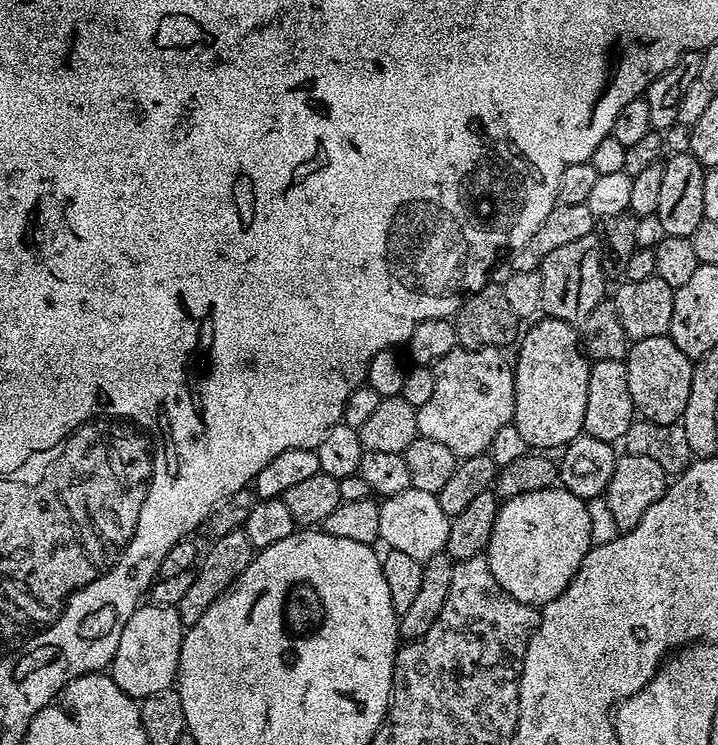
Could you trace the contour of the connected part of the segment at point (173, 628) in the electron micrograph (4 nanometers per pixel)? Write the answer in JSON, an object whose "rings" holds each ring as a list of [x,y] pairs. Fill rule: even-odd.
{"rings":[[[141,603],[134,614],[130,614],[130,622],[122,626],[122,638],[110,665],[112,681],[137,702],[150,694],[158,694],[158,690],[173,687],[185,631],[186,626],[174,606]]]}

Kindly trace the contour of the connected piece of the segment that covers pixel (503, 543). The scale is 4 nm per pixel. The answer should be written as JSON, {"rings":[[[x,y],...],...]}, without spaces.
{"rings":[[[563,486],[534,490],[534,494],[518,494],[518,498],[503,501],[500,513],[496,515],[494,530],[490,534],[487,557],[490,562],[490,574],[498,578],[498,586],[506,590],[518,602],[526,602],[533,606],[543,606],[554,602],[566,586],[574,578],[578,566],[582,566],[582,558],[586,558],[588,549],[593,547],[592,523],[587,512],[587,503],[574,494],[570,494]]]}

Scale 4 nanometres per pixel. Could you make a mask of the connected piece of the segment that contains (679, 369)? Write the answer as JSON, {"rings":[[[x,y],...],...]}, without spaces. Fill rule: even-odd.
{"rings":[[[655,336],[635,341],[628,349],[626,363],[630,398],[637,413],[655,424],[675,424],[680,421],[686,410],[686,401],[690,399],[693,361],[686,354],[682,354],[678,346],[674,346],[672,337]]]}

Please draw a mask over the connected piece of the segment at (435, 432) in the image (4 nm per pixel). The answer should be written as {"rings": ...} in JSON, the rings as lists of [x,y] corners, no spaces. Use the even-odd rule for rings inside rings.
{"rings":[[[461,348],[450,350],[434,365],[434,395],[416,410],[421,436],[434,438],[454,450],[458,458],[483,456],[491,449],[494,434],[512,423],[514,414],[513,365],[499,348]]]}

